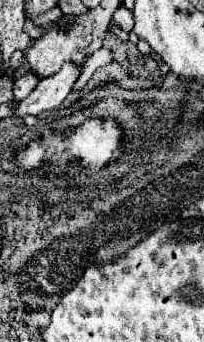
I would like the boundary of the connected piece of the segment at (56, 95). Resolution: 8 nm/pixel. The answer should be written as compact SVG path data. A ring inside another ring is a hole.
M65 62L57 74L41 78L37 88L17 104L17 116L25 116L25 114L37 116L45 110L59 108L59 104L67 98L73 84L77 82L79 74L81 74L79 64Z

